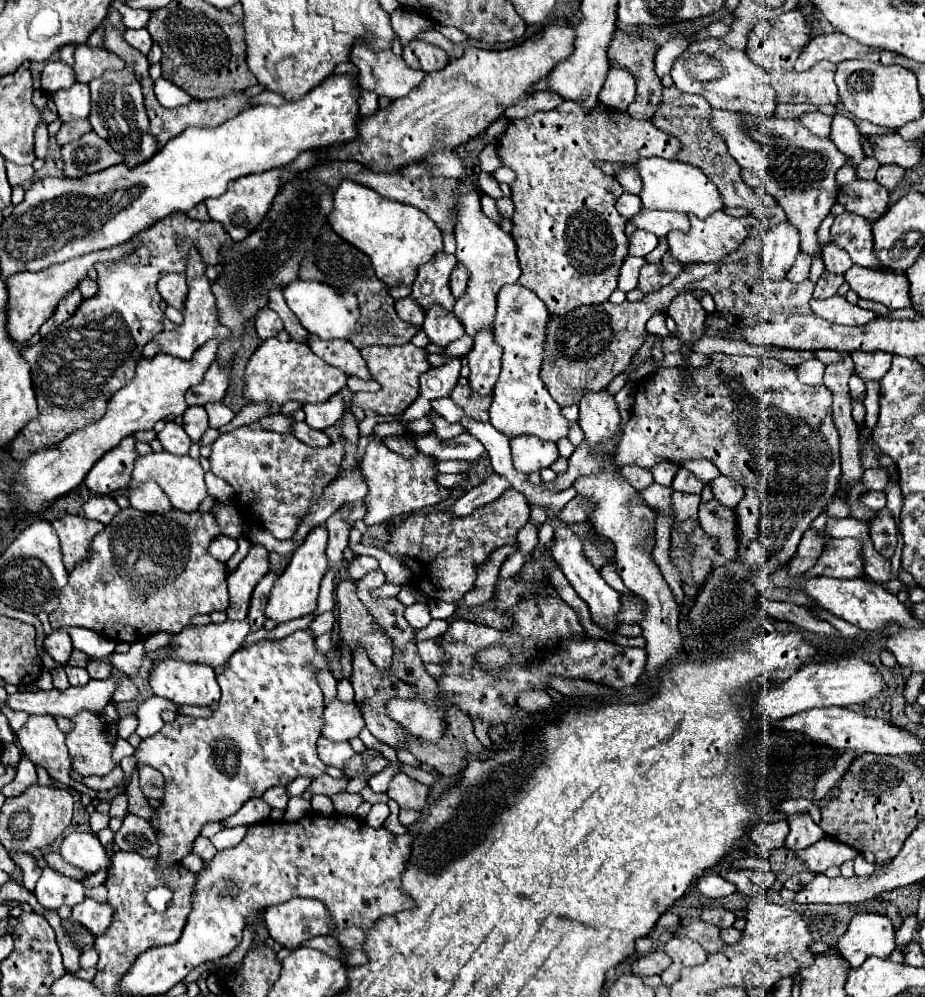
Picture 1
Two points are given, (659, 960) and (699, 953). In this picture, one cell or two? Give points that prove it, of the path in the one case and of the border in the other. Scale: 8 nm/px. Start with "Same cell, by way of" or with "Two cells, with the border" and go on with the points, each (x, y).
Two cells, with the border (661, 976), (665, 972), (665, 969), (668, 969), (672, 963), (672, 959), (669, 957), (669, 955), (667, 955), (667, 953), (665, 953), (664, 950)

